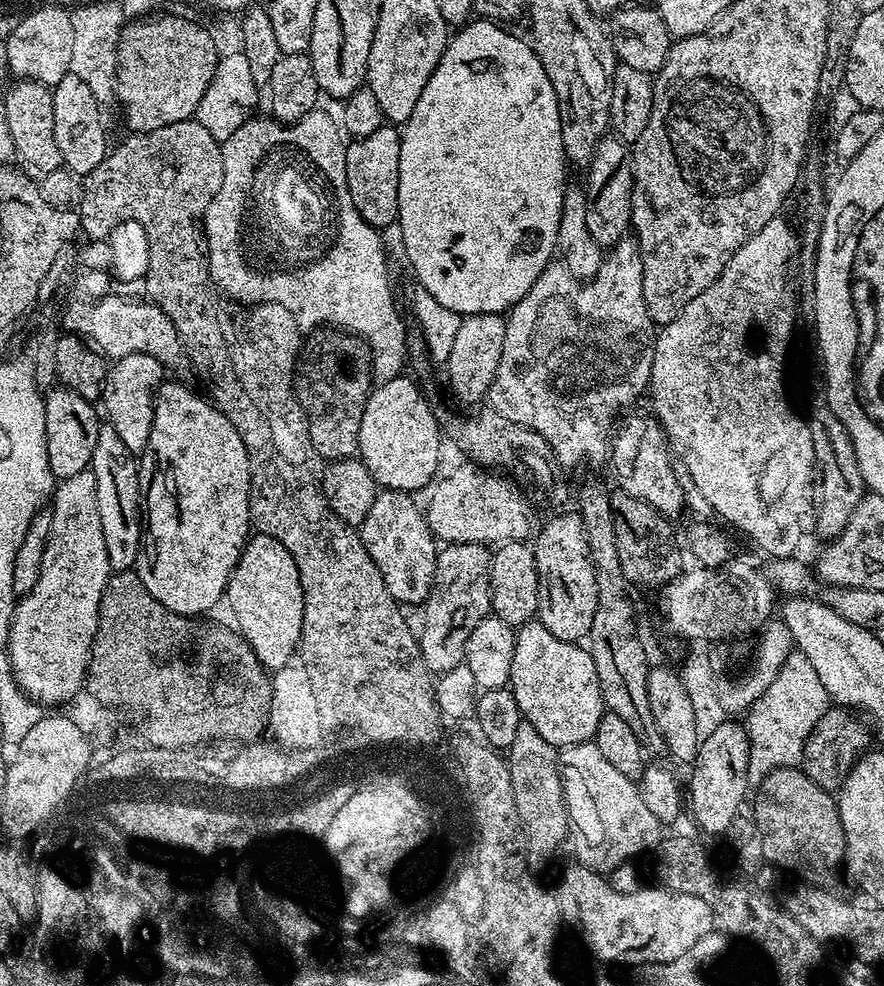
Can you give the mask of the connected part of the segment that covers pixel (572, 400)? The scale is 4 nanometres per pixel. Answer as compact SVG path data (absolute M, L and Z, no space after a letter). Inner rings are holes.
M625 238L618 241L607 249L606 255L600 261L600 269L593 280L581 283L563 262L553 262L547 264L538 274L534 286L525 294L516 305L507 313L504 322L504 337L502 338L502 352L498 358L498 370L492 379L492 385L486 397L490 408L510 421L528 427L532 431L540 433L549 442L551 450L557 463L561 466L576 466L584 462L602 462L609 459L612 449L614 427L620 420L625 410L631 409L632 403L648 392L648 379L652 373L652 363L654 362L654 346L658 335L657 325L652 323L650 314L646 310L646 298L642 290L642 254L640 253L640 243L634 238Z

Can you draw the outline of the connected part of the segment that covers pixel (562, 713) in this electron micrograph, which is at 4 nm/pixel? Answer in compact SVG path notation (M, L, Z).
M536 618L515 629L508 684L518 702L521 717L558 750L589 743L595 737L598 722L606 711L598 686L598 674L594 670L594 658L587 647L580 647L584 646L570 640L554 638L554 634L550 634L550 630L546 630L546 626Z

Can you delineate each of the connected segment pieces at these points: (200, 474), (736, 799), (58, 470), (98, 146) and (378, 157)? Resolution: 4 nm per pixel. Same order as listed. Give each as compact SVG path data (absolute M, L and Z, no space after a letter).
M169 382L161 383L160 387L156 389L156 405L154 406L154 422L150 426L150 438L146 442L146 446L144 447L144 451L139 453L138 456L138 467L140 470L140 490L142 493L142 531L140 533L140 553L138 554L138 558L136 559L136 567L135 572L138 574L138 578L142 582L142 586L146 586L146 590L148 593L156 599L160 605L163 606L168 612L174 612L178 616L190 616L193 618L200 618L203 612L208 612L212 607L215 606L216 603L223 601L225 599L227 590L228 590L228 579L230 578L230 574L234 570L234 566L238 562L238 558L242 554L242 550L244 549L245 544L248 543L250 539L250 517L248 514L248 451L246 450L246 446L242 442L242 438L238 434L238 430L225 418L224 413L220 411L219 408L216 407L215 404L212 403L211 399L199 396L196 392L191 392L190 389L184 385L184 382L176 382L180 384L168 384Z
M725 722L718 726L709 736L703 737L699 748L696 750L696 758L690 765L692 777L688 780L688 790L686 786L686 804L690 809L690 815L696 821L697 829L703 832L724 832L727 828L733 827L733 820L741 811L740 803L744 800L744 788L749 787L748 774L748 729L743 723L732 724Z
M56 386L44 397L46 410L46 458L53 477L65 480L79 472L89 471L94 442L98 442L98 430L102 420L94 409L93 401L79 396L67 386Z
M71 74L64 76L52 88L54 102L54 142L58 142L63 167L77 177L83 178L104 161L110 151L108 136L104 133L104 124L100 121L101 101L96 99L85 80Z
M385 126L374 134L353 139L345 147L346 186L354 202L356 212L370 227L383 230L397 223L398 210L398 158L400 157L400 132L395 127Z

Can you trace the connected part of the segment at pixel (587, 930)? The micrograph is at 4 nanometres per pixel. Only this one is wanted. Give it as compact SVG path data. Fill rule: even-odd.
M572 862L561 874L560 885L554 888L554 895L560 907L561 921L572 932L578 944L586 949L589 957L597 956L608 962L628 962L632 959L636 966L659 966L670 964L673 956L680 956L692 941L705 933L710 924L709 906L698 897L668 891L661 886L651 887L641 886L637 892L618 894L618 890L612 888L611 879L592 868L585 868L579 862Z

